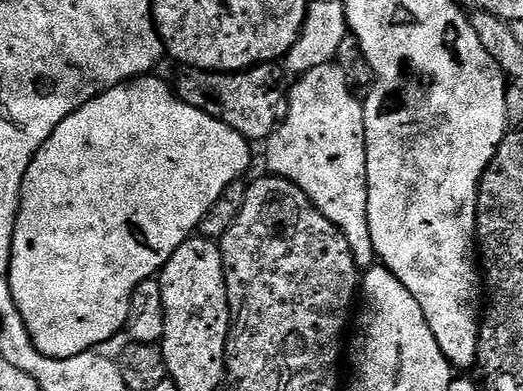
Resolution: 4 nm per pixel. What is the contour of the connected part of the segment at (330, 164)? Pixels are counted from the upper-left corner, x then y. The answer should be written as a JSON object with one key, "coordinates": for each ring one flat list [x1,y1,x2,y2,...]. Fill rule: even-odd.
{"coordinates":[[338,63,316,67,299,76,289,90,290,110,278,130,264,142,266,165,276,177,286,177,308,195,308,199,348,239,352,255,359,270,365,271,375,264,372,231,368,229,368,183,366,182,366,128,363,102,354,98,350,81]]}

